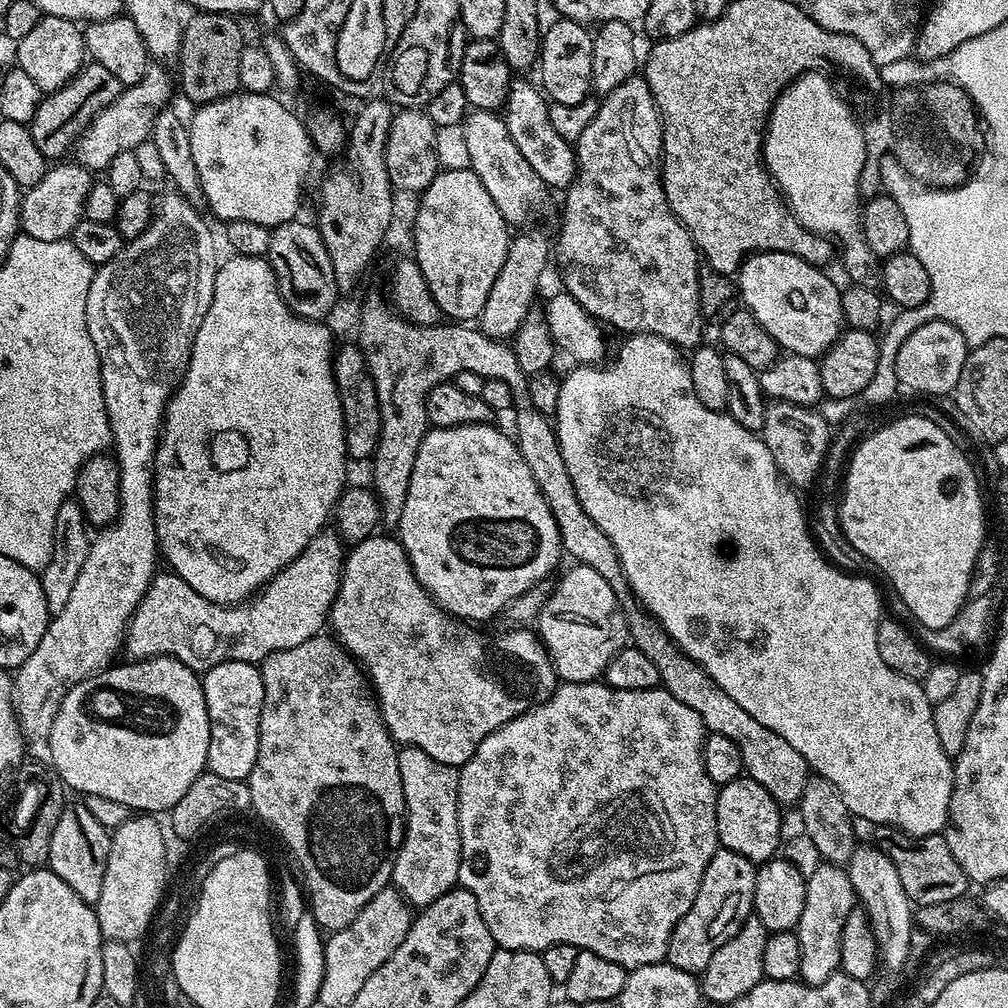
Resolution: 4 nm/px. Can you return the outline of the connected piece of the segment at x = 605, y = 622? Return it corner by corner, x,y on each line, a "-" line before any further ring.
576,564
555,581
555,588
538,619
538,635
557,677
569,684
599,681
610,661
630,640
628,617
624,615
614,590
610,590
610,582
589,564

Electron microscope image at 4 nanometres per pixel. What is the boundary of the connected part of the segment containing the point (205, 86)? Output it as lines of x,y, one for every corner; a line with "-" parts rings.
197,11
189,20
187,17
180,39
178,86
184,90
184,96
192,106
209,104
241,91
238,61
242,58
246,37
240,29
240,22
237,17
222,12

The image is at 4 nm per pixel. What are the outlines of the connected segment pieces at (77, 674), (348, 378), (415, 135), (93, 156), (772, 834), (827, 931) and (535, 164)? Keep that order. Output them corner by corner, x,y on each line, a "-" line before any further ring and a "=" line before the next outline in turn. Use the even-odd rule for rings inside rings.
171,195
161,204
159,201
158,211
145,232
127,241
124,249
110,258
110,262
99,265
93,271
90,294
86,294
86,326
100,359
100,381
112,427
112,444
114,450
122,450
126,470
120,470
120,513
111,524
101,527
97,536
95,533
91,537
82,574
78,574
78,582
74,582
74,590
70,590
66,606
49,619
46,634
42,634
42,642
38,642
34,654
30,654
24,665
15,669
16,718
28,742
47,741
68,689
113,663
112,655
119,648
121,651
125,643
128,621
158,572
158,545
152,513
156,445
160,443
168,401
188,369
198,326
202,326
206,310
210,310
218,267
216,240
207,222
200,217
201,213
194,205
186,202
184,196
=
359,343
344,344
341,348
339,345
335,349
332,358
332,373
340,395
348,455
353,461
371,461
372,457
376,455
378,438
382,430
382,418
378,406
378,390
374,386
374,378
370,374
368,363
=
405,108
393,115
384,153
392,179
394,216
397,221
411,221
415,217
418,194
426,191
437,172
441,171
442,163
440,164
439,158
436,157
436,135
437,126
429,118
427,111
=
149,63
146,74
138,83
127,85
119,98
110,102
110,106
106,106
92,119
83,136
74,145
75,163
89,170
107,169
108,163
118,158
118,154
135,150
151,137
154,118
169,107
172,86
174,90
173,73
171,76
164,68
167,67
163,63
=
741,778
723,785
716,793
716,817
718,818
719,847
734,850
742,858
759,866
777,855
782,844
780,836
781,805
758,782
=
821,862
818,870
807,877
806,906
802,906
802,918
795,926
798,947
802,949
802,966
799,979
805,984
821,984
833,976
842,958
842,930
850,910
857,907
856,891
850,886
847,871
841,865
=
513,79
512,88
508,91
508,100
502,109
502,119
514,146
518,146
522,158
530,162
534,174
542,178
549,189
566,190
572,185
572,177
576,174
576,149
554,126
550,126
548,117
549,101
543,91
535,83
527,84
527,79

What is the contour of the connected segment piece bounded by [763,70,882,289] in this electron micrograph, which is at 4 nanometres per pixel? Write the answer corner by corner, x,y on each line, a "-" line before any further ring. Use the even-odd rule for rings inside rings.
813,70
797,76
780,93
768,116
764,134
764,166
801,226
818,236
831,238
839,251
840,248
844,251
844,268
848,271
849,281
858,286
879,289
882,284
882,260
873,254
870,246
866,246
862,216
858,211
862,204
862,196
859,196
860,175
870,157
870,149
864,141
864,131
860,129
860,121
853,109
852,112
848,109
847,102
832,89
831,82
822,73

